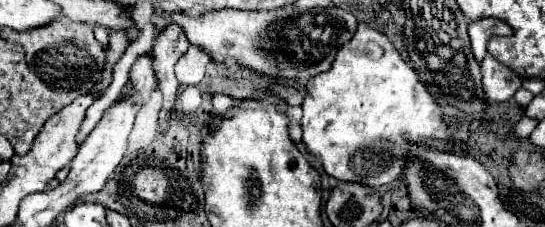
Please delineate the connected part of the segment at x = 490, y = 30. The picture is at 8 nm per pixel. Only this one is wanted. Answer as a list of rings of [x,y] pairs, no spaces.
[[[484,17],[480,21],[472,21],[468,25],[468,33],[470,33],[470,41],[472,41],[472,51],[476,61],[480,63],[486,55],[486,45],[490,41],[490,37],[496,35],[508,35],[510,25],[500,21],[500,19],[492,19],[492,17]]]

